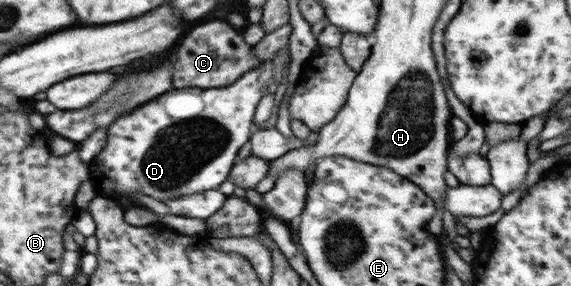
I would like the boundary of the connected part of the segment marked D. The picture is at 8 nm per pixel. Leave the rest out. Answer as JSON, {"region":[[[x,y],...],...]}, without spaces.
{"region":[[[263,62],[257,70],[253,70],[248,74],[245,74],[241,80],[237,81],[236,84],[227,87],[220,88],[209,88],[203,90],[200,87],[196,88],[179,88],[171,90],[145,105],[141,105],[139,109],[133,111],[133,115],[127,115],[127,117],[121,117],[120,121],[117,121],[109,129],[109,143],[106,145],[106,149],[97,157],[97,163],[91,164],[91,171],[93,177],[90,181],[96,188],[98,196],[113,197],[115,195],[115,185],[121,193],[121,195],[133,197],[133,195],[149,195],[162,202],[171,201],[171,199],[179,199],[179,197],[185,197],[185,195],[199,195],[199,193],[207,193],[211,189],[219,189],[225,181],[231,179],[233,168],[239,161],[239,151],[251,142],[253,133],[255,132],[255,115],[257,107],[260,105],[261,99],[264,99],[266,95],[272,92],[271,79],[273,78],[273,62]]]}

